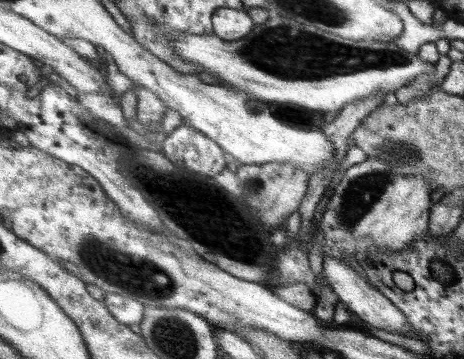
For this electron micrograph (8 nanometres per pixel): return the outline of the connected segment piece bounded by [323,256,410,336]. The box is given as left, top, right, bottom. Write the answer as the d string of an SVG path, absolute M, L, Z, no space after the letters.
M326 256L323 258L323 272L324 278L328 280L328 284L330 284L334 294L338 296L339 301L344 302L347 308L352 310L353 314L361 318L362 322L405 336L403 332L410 329L406 316L390 302L388 296L384 296L377 288L368 283L366 279L358 275L358 272L354 271L349 263Z

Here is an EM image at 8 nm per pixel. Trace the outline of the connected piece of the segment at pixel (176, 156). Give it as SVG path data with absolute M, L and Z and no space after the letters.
M180 125L164 139L162 152L174 166L216 176L227 169L225 151L214 140L188 125Z

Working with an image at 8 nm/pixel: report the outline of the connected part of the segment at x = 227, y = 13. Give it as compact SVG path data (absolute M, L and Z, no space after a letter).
M222 8L222 12L213 15L212 21L214 35L226 41L244 39L256 26L247 12L235 8Z

